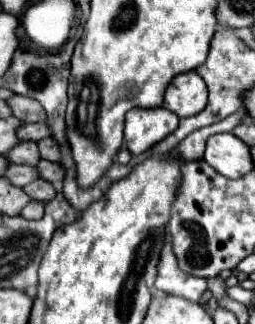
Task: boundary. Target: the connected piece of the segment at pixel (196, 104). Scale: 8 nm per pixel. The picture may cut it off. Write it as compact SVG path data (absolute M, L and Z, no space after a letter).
M185 72L173 78L165 92L163 108L175 112L179 118L195 116L207 106L207 86L197 72Z

